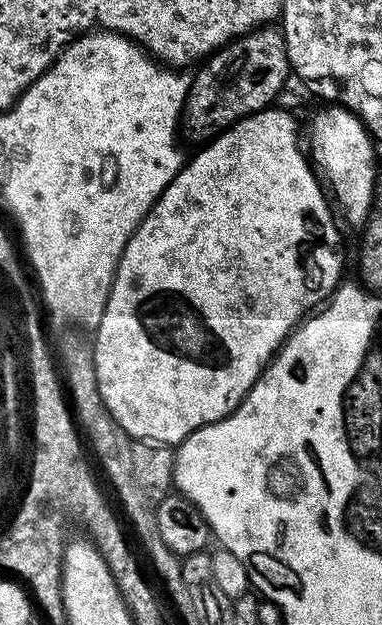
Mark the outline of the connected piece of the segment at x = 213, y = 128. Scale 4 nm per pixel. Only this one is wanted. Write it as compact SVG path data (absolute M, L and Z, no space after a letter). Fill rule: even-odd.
M275 28L251 30L243 37L219 47L198 67L200 70L191 78L181 119L185 130L193 137L210 139L226 130L231 123L268 109L274 103L271 101L282 92L292 68L287 60L282 33L271 29Z

